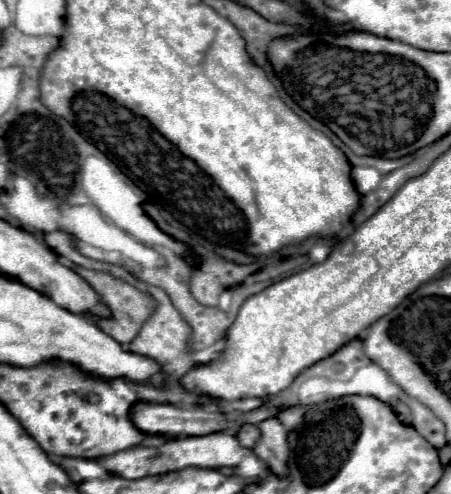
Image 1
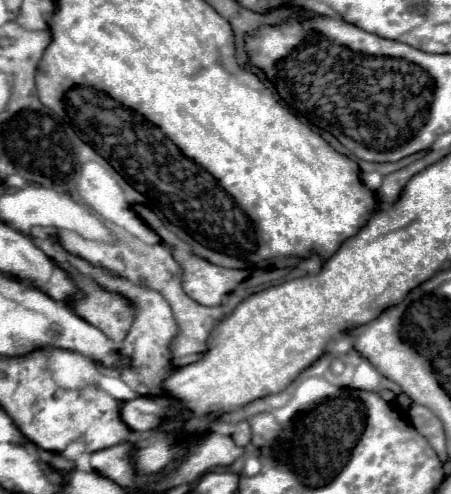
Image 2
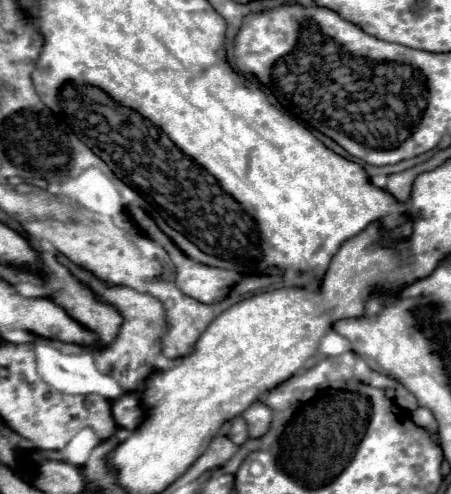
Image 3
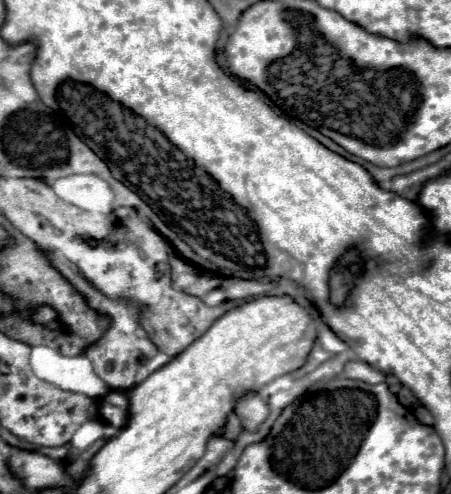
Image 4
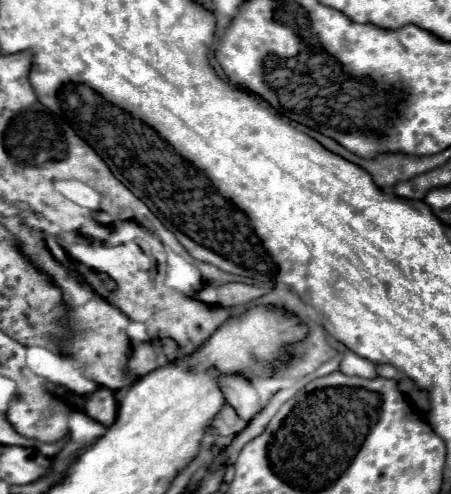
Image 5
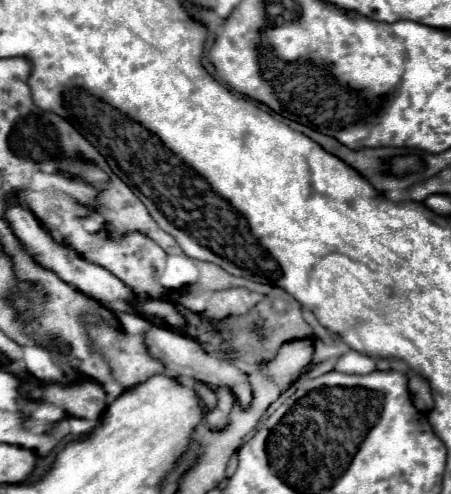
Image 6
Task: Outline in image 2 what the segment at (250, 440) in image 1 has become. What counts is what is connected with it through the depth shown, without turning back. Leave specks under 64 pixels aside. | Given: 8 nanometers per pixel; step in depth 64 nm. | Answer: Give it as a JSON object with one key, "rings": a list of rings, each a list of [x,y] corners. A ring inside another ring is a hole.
{"rings":[[[246,422],[238,424],[236,430],[234,430],[234,434],[232,434],[232,440],[236,440],[236,444],[240,444],[240,446],[248,446],[250,438],[252,438],[252,432],[250,432],[248,424]]]}

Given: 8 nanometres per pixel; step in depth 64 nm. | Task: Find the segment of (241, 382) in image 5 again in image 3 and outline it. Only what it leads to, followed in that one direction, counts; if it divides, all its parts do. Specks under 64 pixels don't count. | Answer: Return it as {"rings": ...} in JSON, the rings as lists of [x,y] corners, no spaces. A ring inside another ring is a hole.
{"rings":[[[260,400],[250,404],[248,410],[242,412],[242,418],[246,420],[246,426],[248,426],[248,434],[258,438],[258,436],[264,436],[266,430],[270,428],[270,422],[272,422],[272,410],[262,404]]]}

